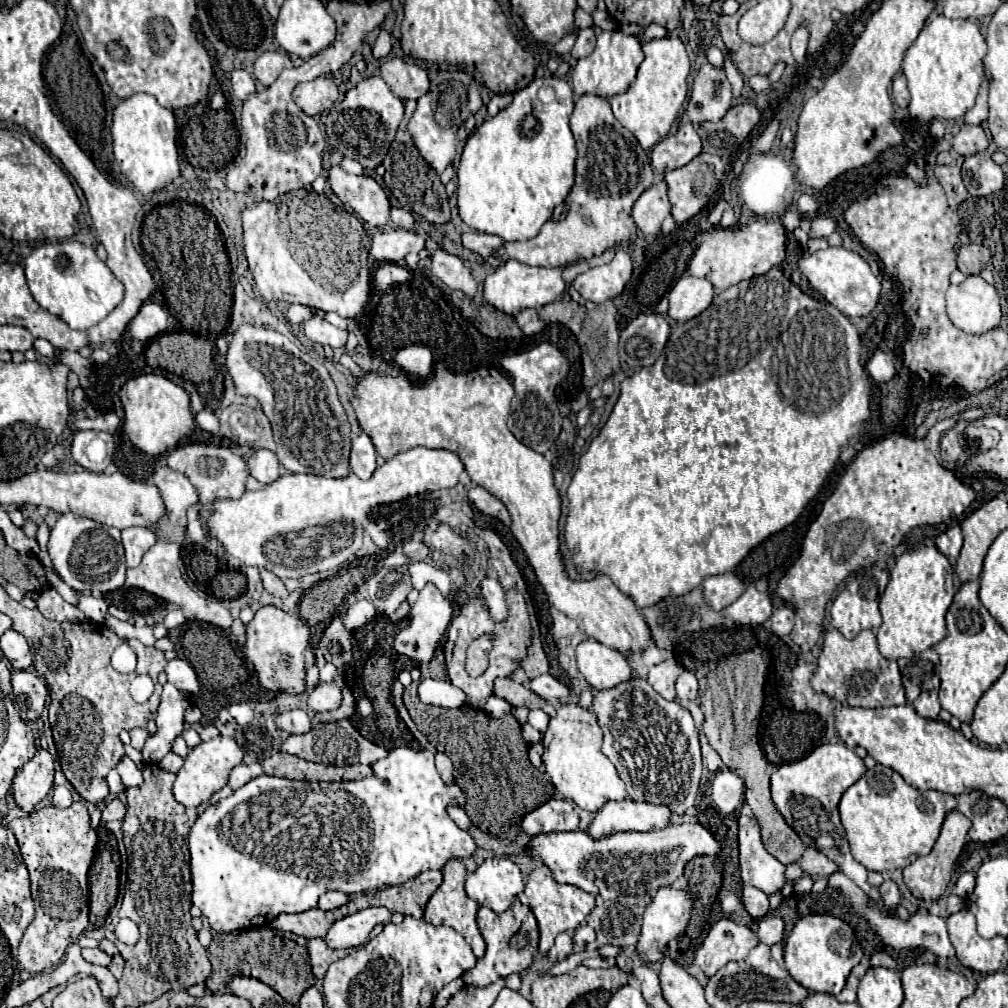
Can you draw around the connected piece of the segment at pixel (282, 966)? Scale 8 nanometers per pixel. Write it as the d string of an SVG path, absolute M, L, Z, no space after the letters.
M274 929L246 931L246 933L237 936L232 933L218 934L218 937L213 939L208 947L208 954L212 970L205 984L212 992L227 989L232 977L244 975L260 979L262 983L266 983L274 991L278 991L288 1003L298 1005L302 993L314 985L314 975L312 975L306 947L298 945L292 939L278 937Z

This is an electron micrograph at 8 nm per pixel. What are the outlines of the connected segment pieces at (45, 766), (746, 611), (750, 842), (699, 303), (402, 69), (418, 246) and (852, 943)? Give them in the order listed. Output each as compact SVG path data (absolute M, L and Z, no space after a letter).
M40 749L26 765L16 771L14 777L14 799L20 809L32 811L40 803L54 781L54 759L46 749Z
M746 585L746 591L728 605L722 615L732 619L736 625L762 625L774 611L772 599L768 593L758 593L754 585Z
M750 813L738 817L740 841L740 873L746 885L762 889L766 895L780 891L786 885L784 865L772 857L760 841L760 825Z
M684 275L676 281L676 285L668 293L670 309L668 315L674 321L688 321L700 315L714 299L714 289L710 281L698 279L692 275Z
M390 59L380 67L382 79L388 83L388 87L392 89L392 93L396 97L404 99L418 99L424 93L428 93L430 89L430 81L428 81L428 73L418 67L412 61L406 59Z
M388 229L372 237L370 257L374 261L398 263L408 253L418 253L422 249L424 249L424 239L418 233L406 229Z
M832 915L800 917L784 943L784 961L788 973L808 991L838 995L850 975L850 969L860 963L862 949L848 923Z

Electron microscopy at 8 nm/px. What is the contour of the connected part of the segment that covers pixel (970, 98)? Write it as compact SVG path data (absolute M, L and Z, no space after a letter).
M944 15L934 17L906 51L904 75L908 91L912 95L910 115L920 121L938 119L960 119L968 109L974 107L978 89L984 81L984 57L988 53L984 35L974 21L968 19L946 19Z

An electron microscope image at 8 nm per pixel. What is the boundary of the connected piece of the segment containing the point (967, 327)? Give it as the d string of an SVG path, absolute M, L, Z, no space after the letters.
M968 275L960 285L950 285L946 291L948 317L970 335L982 335L998 327L1002 317L998 301L996 289L980 275Z

